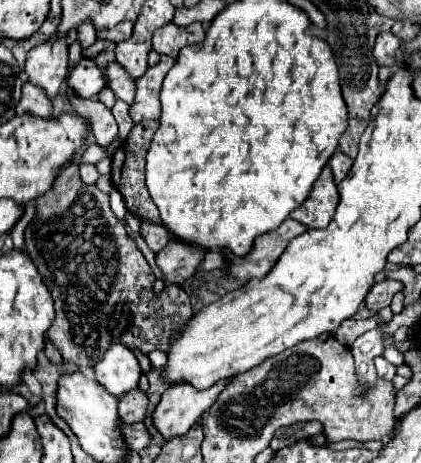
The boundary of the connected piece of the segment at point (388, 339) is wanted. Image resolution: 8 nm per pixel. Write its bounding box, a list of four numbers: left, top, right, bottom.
[383,335,403,365]

